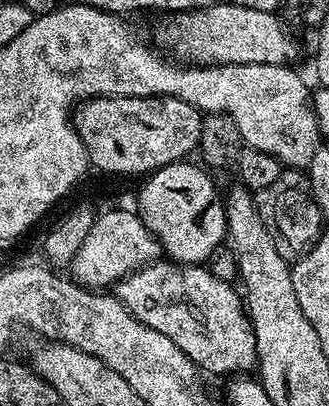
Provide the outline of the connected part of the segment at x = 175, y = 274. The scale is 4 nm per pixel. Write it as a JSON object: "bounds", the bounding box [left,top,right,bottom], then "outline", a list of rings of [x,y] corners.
{"bounds":[116,260,257,376],"outline":[[[154,260],[116,283],[116,298],[127,307],[131,316],[135,316],[135,320],[147,324],[147,328],[155,328],[155,332],[163,332],[167,340],[172,340],[175,348],[182,350],[197,365],[198,371],[206,375],[225,374],[224,376],[237,376],[252,371],[257,365],[257,341],[242,295],[238,291],[236,294],[230,283],[219,280],[219,276],[212,274],[204,265],[161,261]]]}

